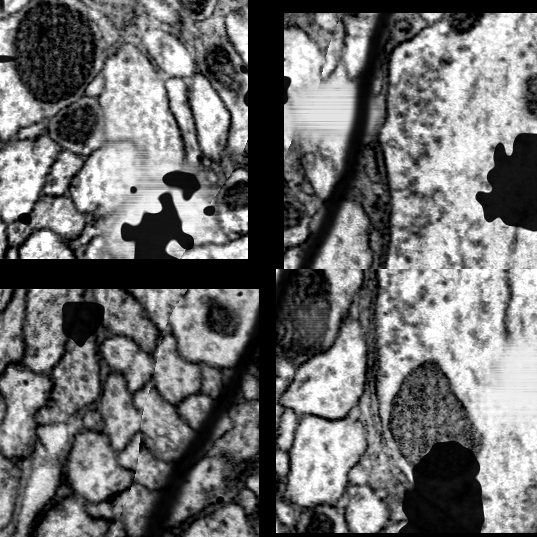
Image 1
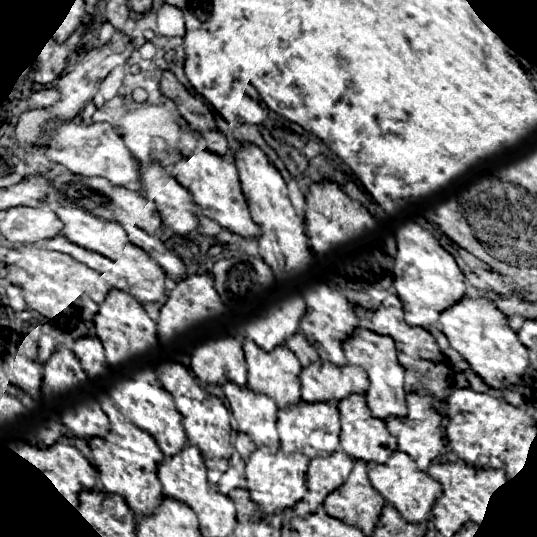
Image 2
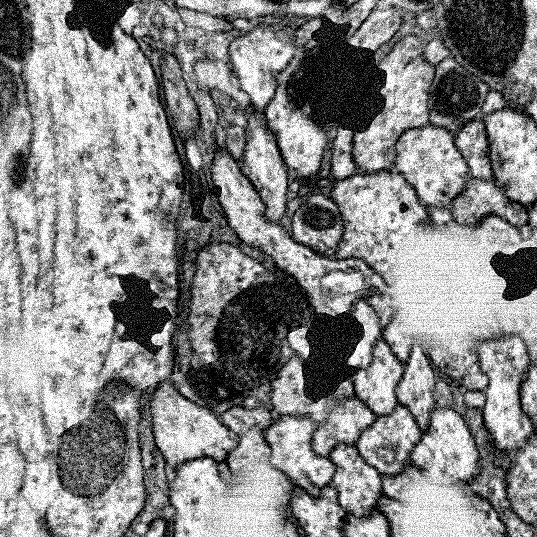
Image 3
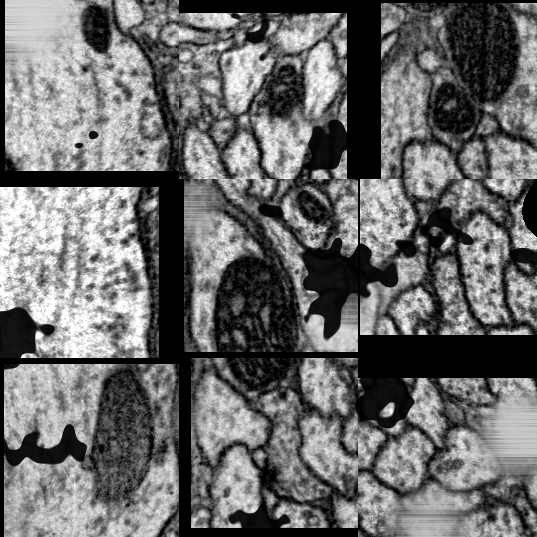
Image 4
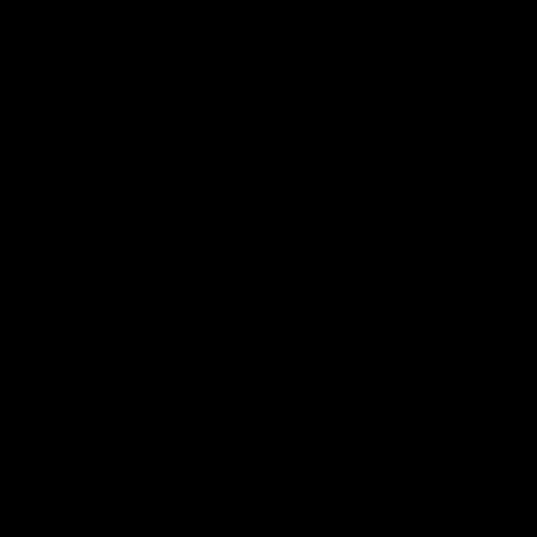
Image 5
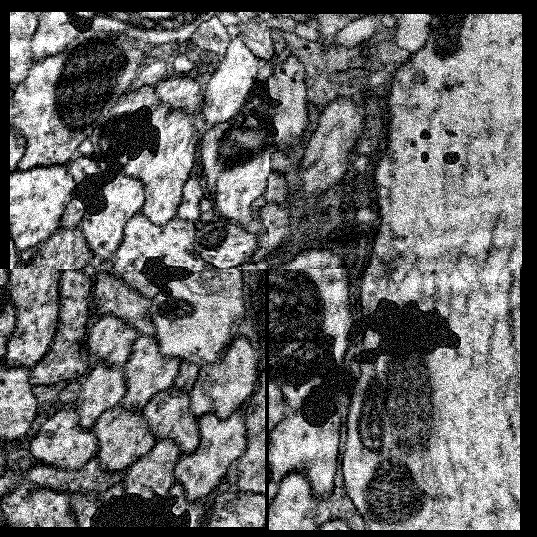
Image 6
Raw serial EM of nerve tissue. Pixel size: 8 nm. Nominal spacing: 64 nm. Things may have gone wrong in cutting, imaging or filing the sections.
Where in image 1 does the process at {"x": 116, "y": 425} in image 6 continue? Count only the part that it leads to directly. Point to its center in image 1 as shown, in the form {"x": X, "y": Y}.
{"x": 155, "y": 418}

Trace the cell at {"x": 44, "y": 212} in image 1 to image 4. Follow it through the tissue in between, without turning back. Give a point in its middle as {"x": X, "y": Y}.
{"x": 463, "y": 195}

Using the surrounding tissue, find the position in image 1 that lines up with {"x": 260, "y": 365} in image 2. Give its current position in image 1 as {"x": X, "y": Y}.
{"x": 164, "y": 362}

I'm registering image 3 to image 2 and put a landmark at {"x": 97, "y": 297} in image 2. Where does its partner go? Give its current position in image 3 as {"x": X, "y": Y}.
{"x": 424, "y": 116}

